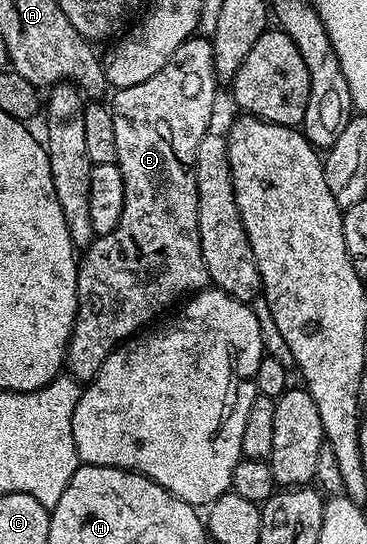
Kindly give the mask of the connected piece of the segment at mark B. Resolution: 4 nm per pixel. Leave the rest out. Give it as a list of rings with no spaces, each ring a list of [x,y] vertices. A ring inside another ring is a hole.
[[[201,36],[188,37],[182,45],[175,47],[173,58],[163,67],[159,67],[159,71],[155,71],[155,75],[151,75],[151,79],[143,79],[143,83],[135,83],[135,87],[123,87],[112,94],[114,97],[111,112],[115,123],[115,155],[117,156],[115,164],[123,175],[123,215],[110,233],[94,236],[88,249],[84,250],[79,257],[77,267],[77,318],[69,336],[69,345],[65,348],[64,363],[68,376],[75,378],[79,383],[92,381],[93,376],[99,371],[99,367],[103,367],[103,359],[107,359],[107,355],[111,355],[111,351],[126,339],[142,332],[150,323],[156,322],[158,320],[156,317],[164,309],[170,308],[169,310],[172,310],[182,299],[188,298],[210,284],[207,263],[203,263],[203,247],[199,243],[199,211],[197,210],[199,199],[197,198],[197,176],[193,170],[193,164],[195,163],[195,151],[199,151],[199,143],[205,138],[205,134],[210,132],[212,126],[209,124],[213,121],[213,104],[217,101],[219,84],[213,66],[212,40],[208,36]]]

